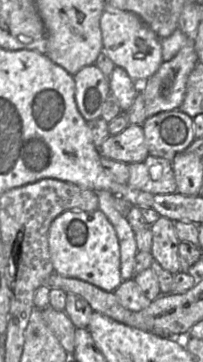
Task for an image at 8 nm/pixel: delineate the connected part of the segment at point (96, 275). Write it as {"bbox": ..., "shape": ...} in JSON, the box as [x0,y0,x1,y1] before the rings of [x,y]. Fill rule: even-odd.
{"bbox":[48,209,123,292],"shape":[[[100,209],[60,214],[50,225],[48,244],[54,273],[82,280],[106,292],[114,292],[123,282],[118,237]]]}

